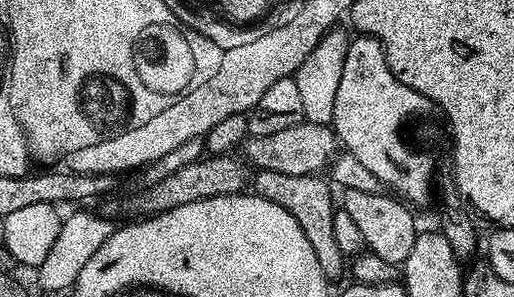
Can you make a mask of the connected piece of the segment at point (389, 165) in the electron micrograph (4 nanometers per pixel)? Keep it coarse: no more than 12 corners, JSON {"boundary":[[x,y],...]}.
{"boundary":[[348,39],[335,139],[411,206],[433,196],[428,96]]}

